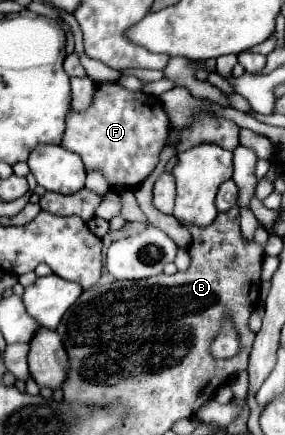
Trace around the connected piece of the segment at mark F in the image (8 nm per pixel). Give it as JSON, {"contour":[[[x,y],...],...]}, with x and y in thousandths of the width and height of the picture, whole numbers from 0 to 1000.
{"contour":[[[354,186],[305,251],[242,251],[214,333],[284,356],[305,398],[354,393],[389,430],[474,434],[551,384],[600,301],[600,269],[551,223],[516,223],[502,209],[453,209],[411,186]]]}

